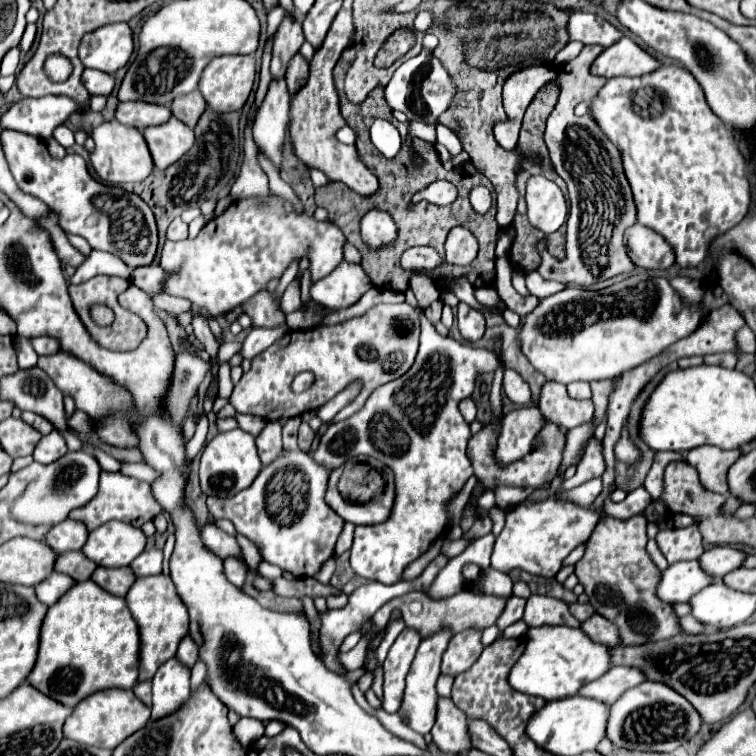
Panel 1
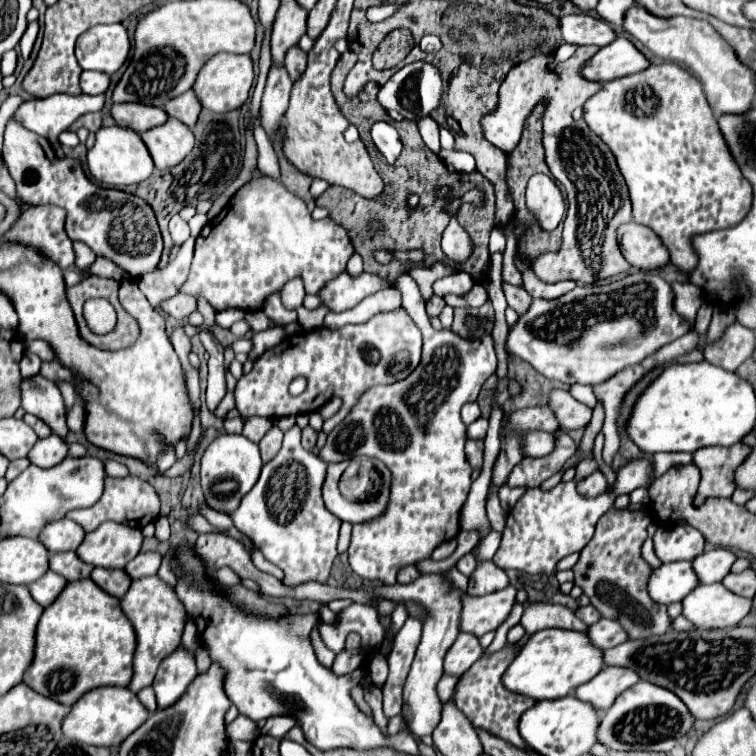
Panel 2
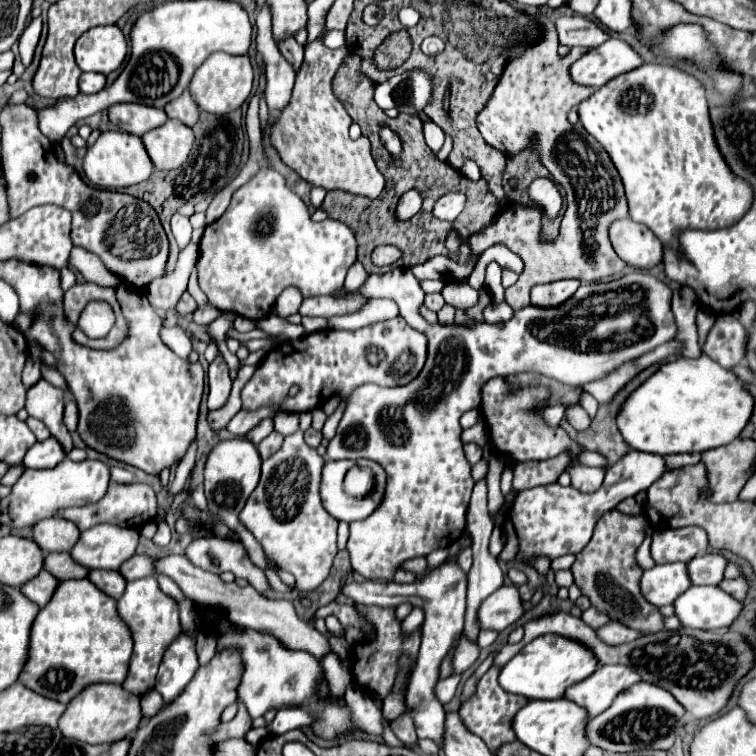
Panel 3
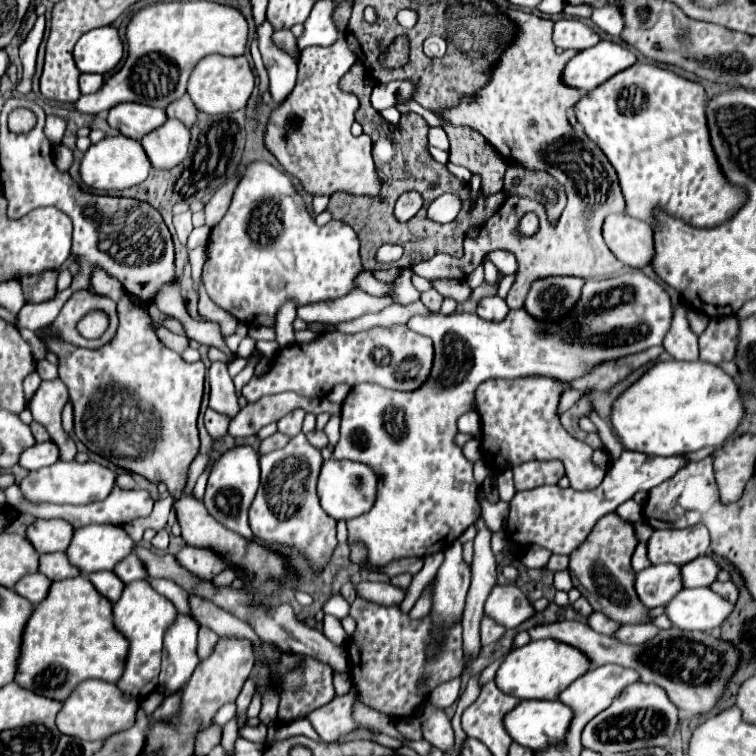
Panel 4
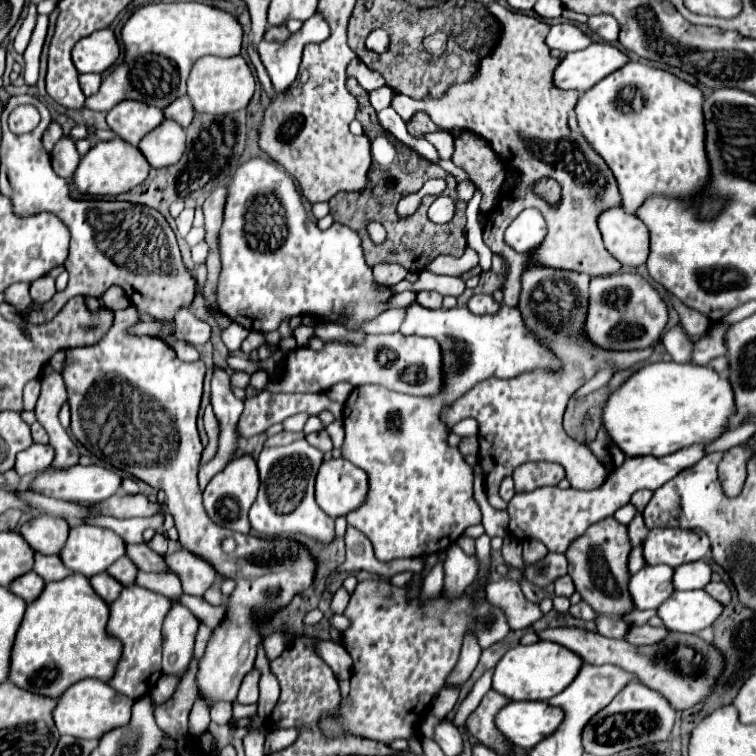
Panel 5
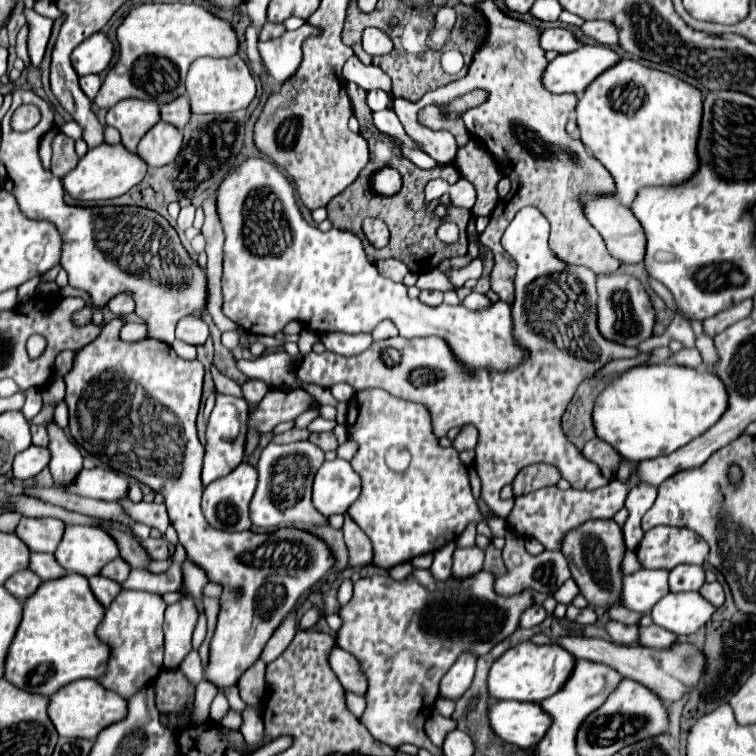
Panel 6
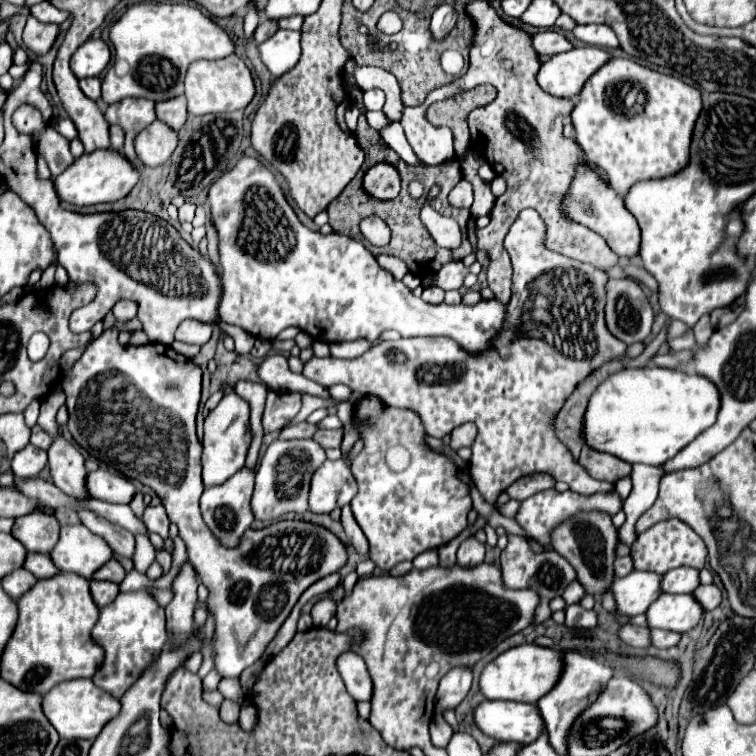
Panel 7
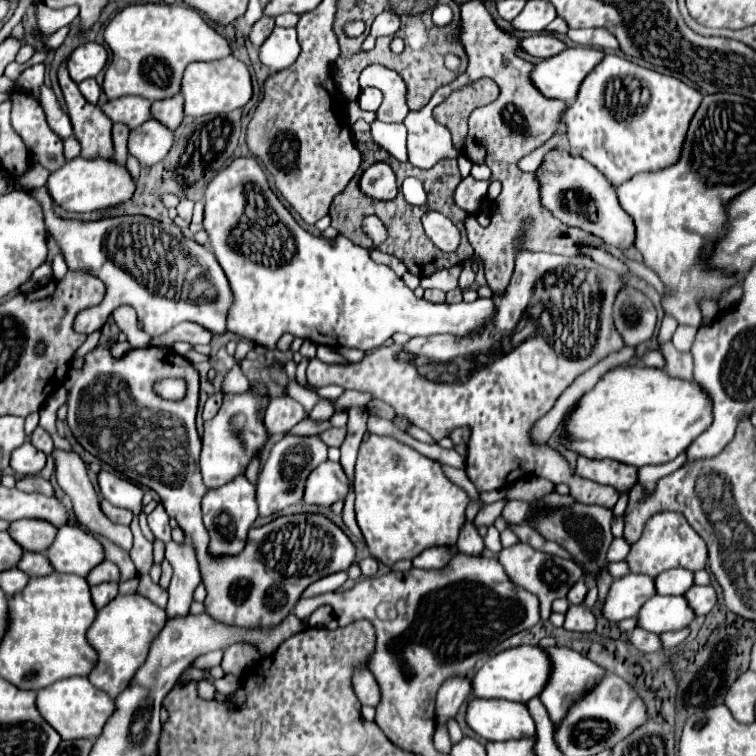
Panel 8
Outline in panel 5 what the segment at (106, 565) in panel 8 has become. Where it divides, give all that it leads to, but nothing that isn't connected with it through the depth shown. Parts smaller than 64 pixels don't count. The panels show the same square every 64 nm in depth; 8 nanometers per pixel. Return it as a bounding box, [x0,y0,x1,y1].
[108,556,138,586]

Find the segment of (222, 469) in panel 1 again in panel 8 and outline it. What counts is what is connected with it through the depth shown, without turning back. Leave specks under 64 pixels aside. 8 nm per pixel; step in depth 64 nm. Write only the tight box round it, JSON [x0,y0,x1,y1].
[202,474,258,554]

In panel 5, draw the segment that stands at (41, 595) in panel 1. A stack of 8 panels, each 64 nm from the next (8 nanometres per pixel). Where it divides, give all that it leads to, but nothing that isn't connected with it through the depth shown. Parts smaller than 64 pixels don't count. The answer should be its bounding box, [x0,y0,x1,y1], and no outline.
[10,572,46,604]

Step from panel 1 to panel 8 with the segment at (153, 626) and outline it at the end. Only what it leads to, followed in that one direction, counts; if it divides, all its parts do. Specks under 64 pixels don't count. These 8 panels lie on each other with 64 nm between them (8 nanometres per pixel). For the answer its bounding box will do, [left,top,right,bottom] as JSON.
[88,594,166,698]

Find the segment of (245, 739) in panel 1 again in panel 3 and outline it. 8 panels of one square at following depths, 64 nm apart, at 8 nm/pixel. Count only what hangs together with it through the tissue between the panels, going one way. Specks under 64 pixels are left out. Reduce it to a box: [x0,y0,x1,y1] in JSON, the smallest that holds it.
[222,702,252,738]

